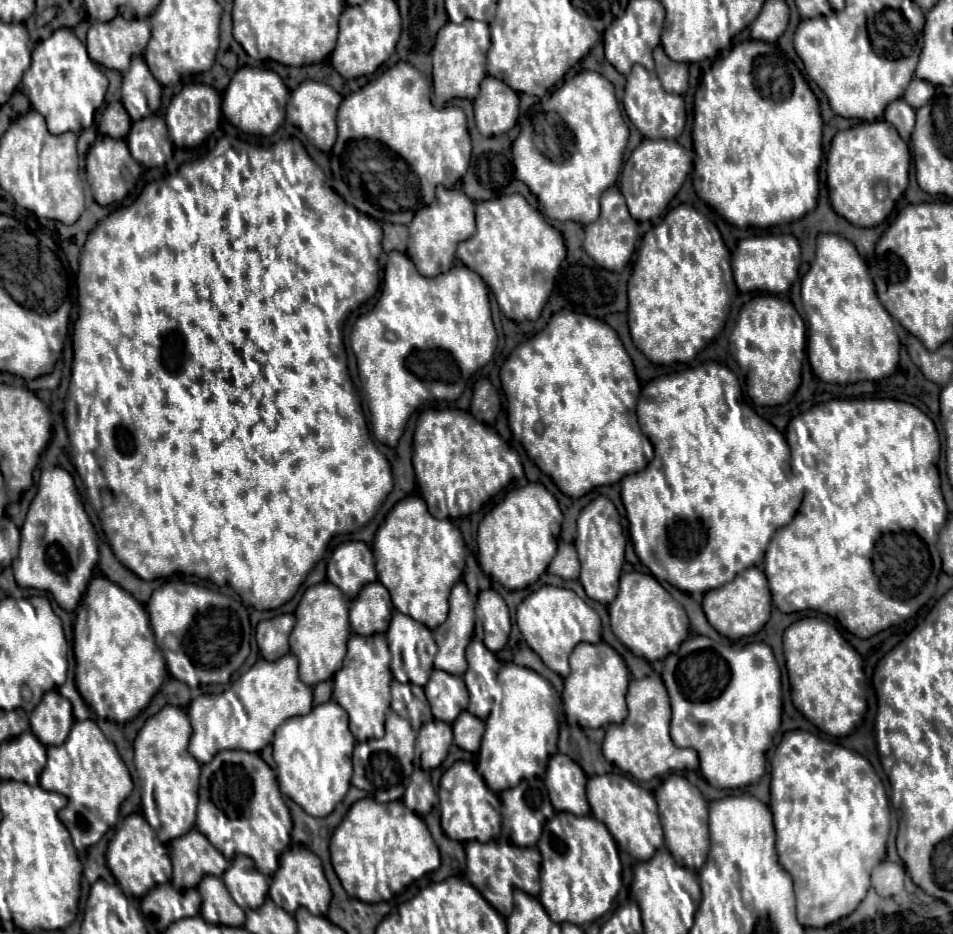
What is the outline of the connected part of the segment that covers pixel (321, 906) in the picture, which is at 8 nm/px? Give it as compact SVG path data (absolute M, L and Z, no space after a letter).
M291 846L287 852L283 852L279 858L279 870L271 878L269 898L289 914L293 914L299 906L305 906L311 914L325 916L333 894L331 894L329 882L325 878L319 856L315 852L311 852L307 846Z

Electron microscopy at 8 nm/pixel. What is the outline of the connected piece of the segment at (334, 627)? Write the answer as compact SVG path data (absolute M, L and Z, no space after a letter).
M321 582L305 590L297 610L295 628L289 636L291 652L299 660L299 678L309 686L331 680L345 658L345 644L349 638L349 606L345 594L331 582Z

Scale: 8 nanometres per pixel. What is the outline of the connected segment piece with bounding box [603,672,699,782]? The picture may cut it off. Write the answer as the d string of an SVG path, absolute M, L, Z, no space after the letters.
M653 672L641 680L631 680L627 690L629 716L623 724L607 726L603 740L603 756L624 774L638 782L648 781L663 774L699 768L699 756L691 748L677 748L669 736L671 704L661 672Z

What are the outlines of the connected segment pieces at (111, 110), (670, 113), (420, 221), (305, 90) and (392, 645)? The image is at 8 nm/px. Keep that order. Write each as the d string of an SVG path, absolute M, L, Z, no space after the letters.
M121 102L107 104L105 114L99 122L99 132L107 134L111 138L125 138L129 128L131 128L131 118L129 118L127 110L123 108L123 104Z
M633 66L631 74L627 76L623 108L629 120L637 126L637 130L645 138L679 138L685 128L685 102L679 94L667 92L659 78L647 72L643 66Z
M437 186L435 196L441 196L441 200L431 202L431 206L423 206L423 210L419 210L419 214L415 214L413 222L409 224L407 256L415 262L423 276L437 276L447 272L453 266L457 244L475 234L475 202L469 196L457 188L443 186Z
M305 80L291 91L289 104L286 106L286 121L295 124L319 150L329 152L337 138L337 108L341 104L341 94L331 86L315 80Z
M395 610L391 626L389 626L387 634L385 633L381 634L381 636L387 640L387 646L389 646L391 654L393 654L393 656L391 655L391 674L393 672L393 680L399 680L403 684L411 683L424 686L430 678L430 674L434 668L434 658L438 651L431 631L423 624L415 622L411 616L399 614Z

